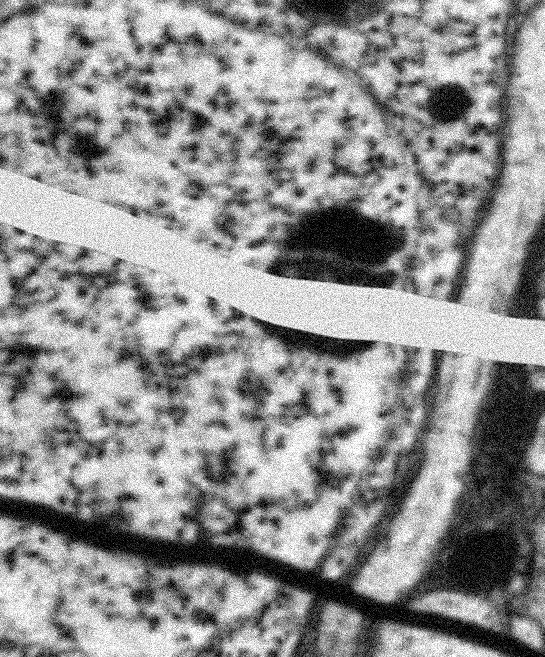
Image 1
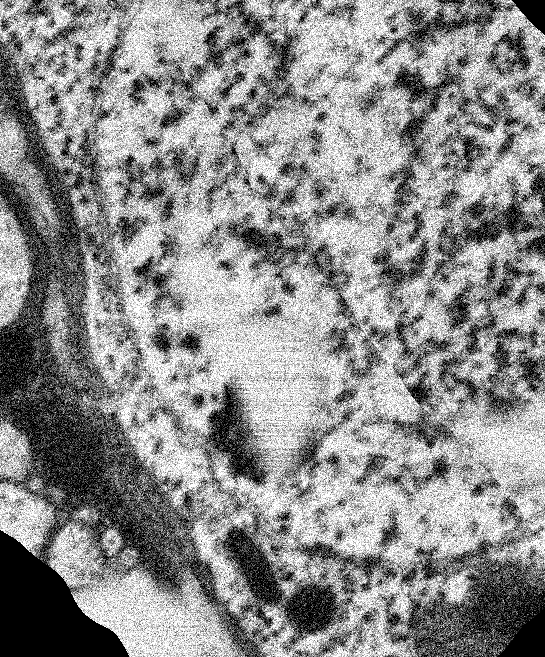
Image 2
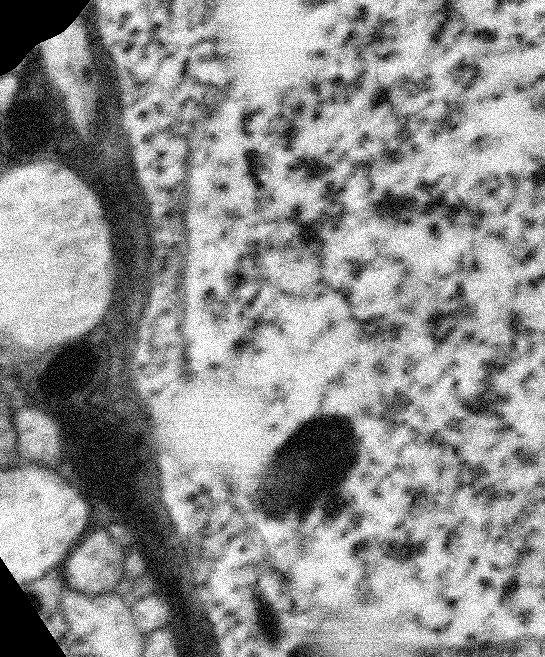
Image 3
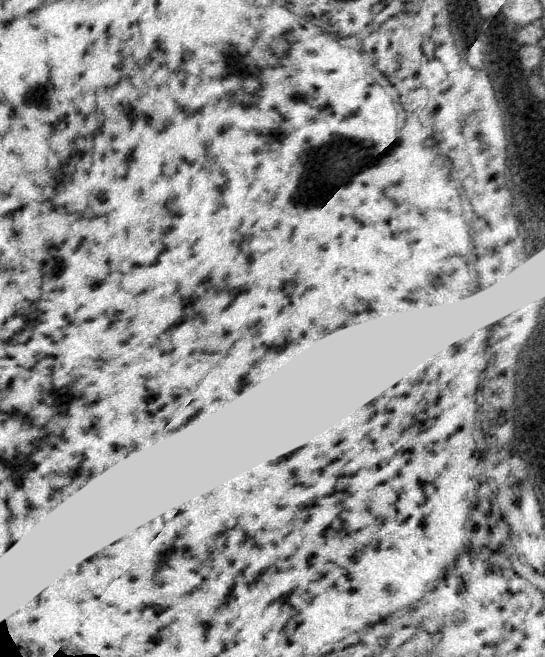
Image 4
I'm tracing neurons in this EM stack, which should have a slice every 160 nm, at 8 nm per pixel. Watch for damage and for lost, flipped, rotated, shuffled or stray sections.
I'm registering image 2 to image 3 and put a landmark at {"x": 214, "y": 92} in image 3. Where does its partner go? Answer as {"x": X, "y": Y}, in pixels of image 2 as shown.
{"x": 100, "y": 60}

